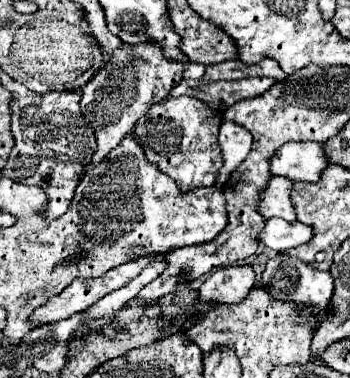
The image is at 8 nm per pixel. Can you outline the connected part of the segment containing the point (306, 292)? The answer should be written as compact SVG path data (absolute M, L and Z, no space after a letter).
M275 254L267 258L261 282L275 298L293 300L297 304L311 304L315 310L321 310L323 306L327 306L333 294L333 278L329 272L317 270L311 264L305 264L299 258L287 256L287 254Z

